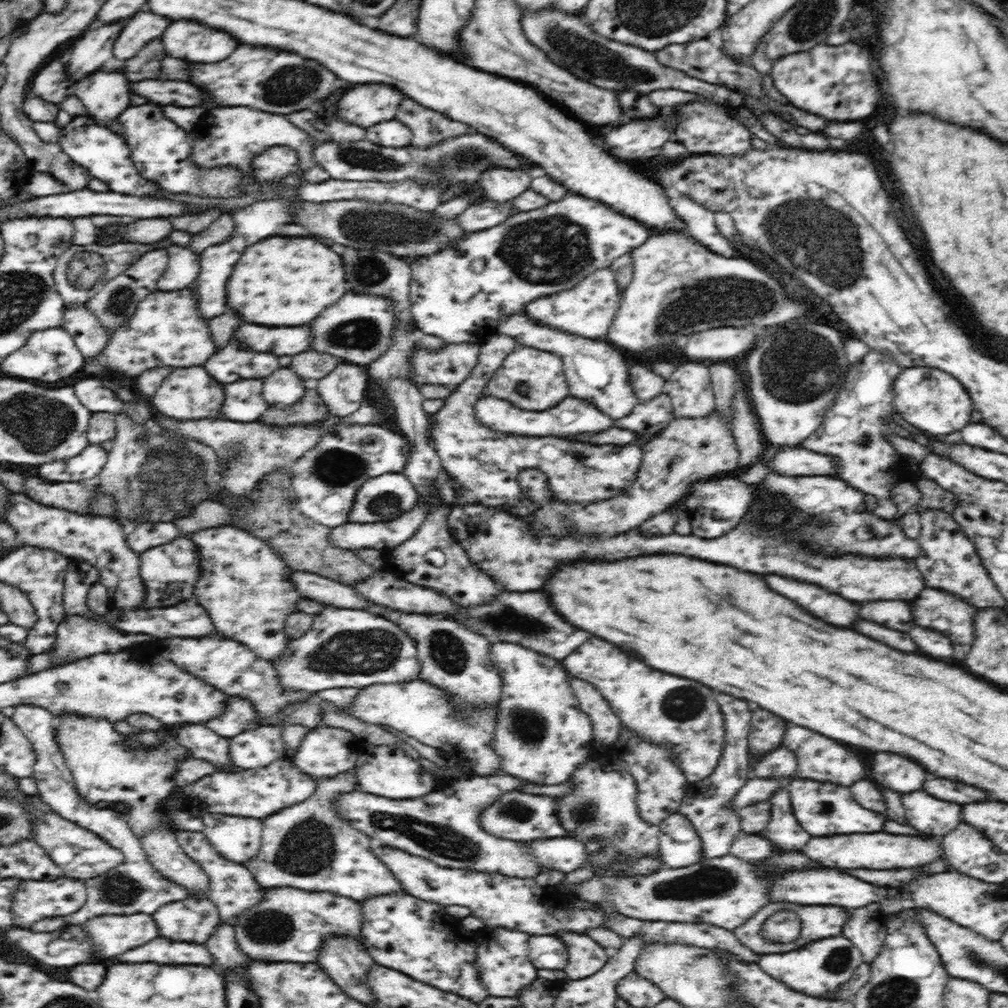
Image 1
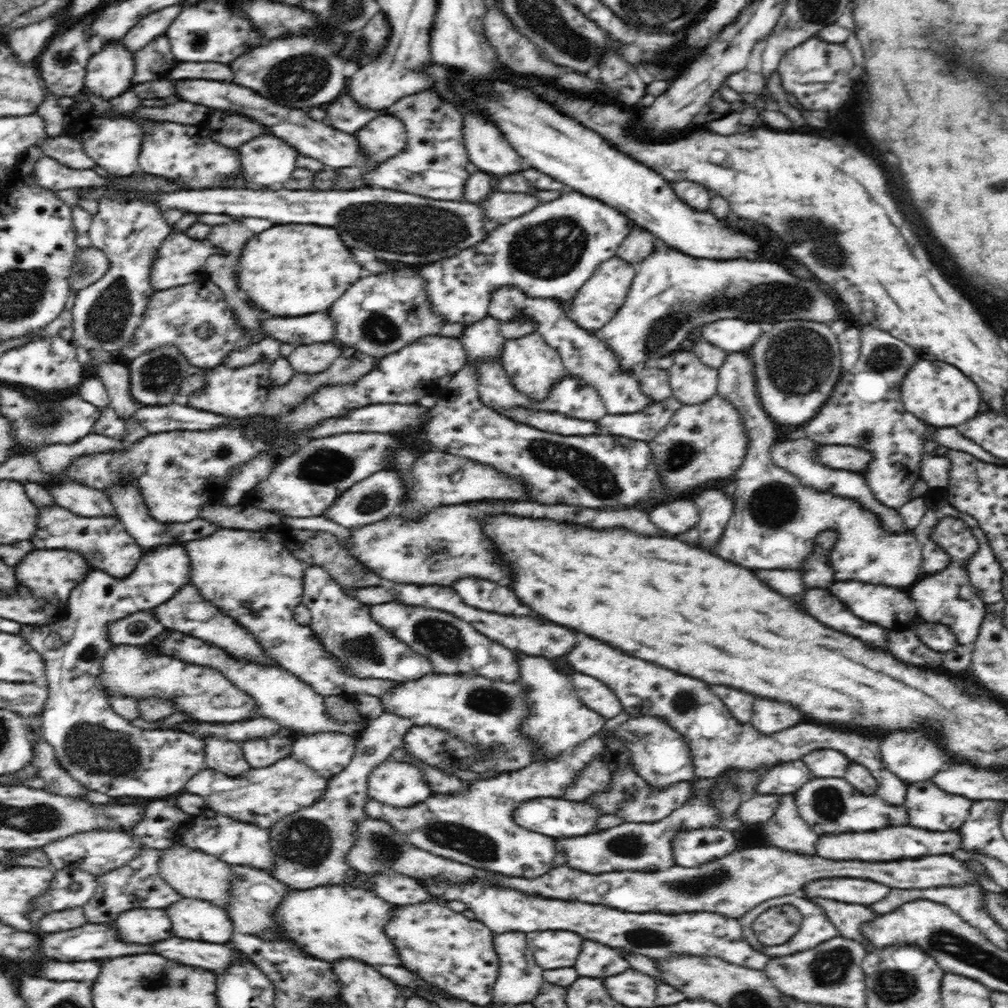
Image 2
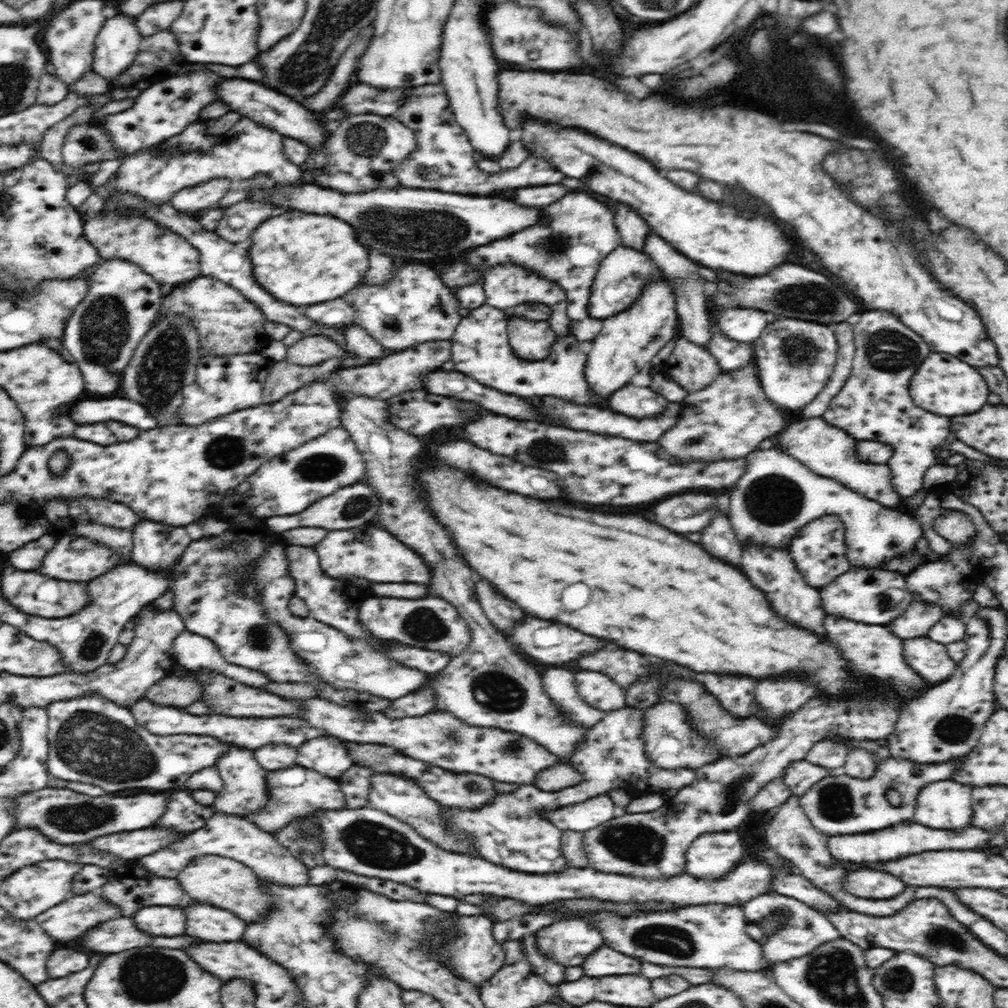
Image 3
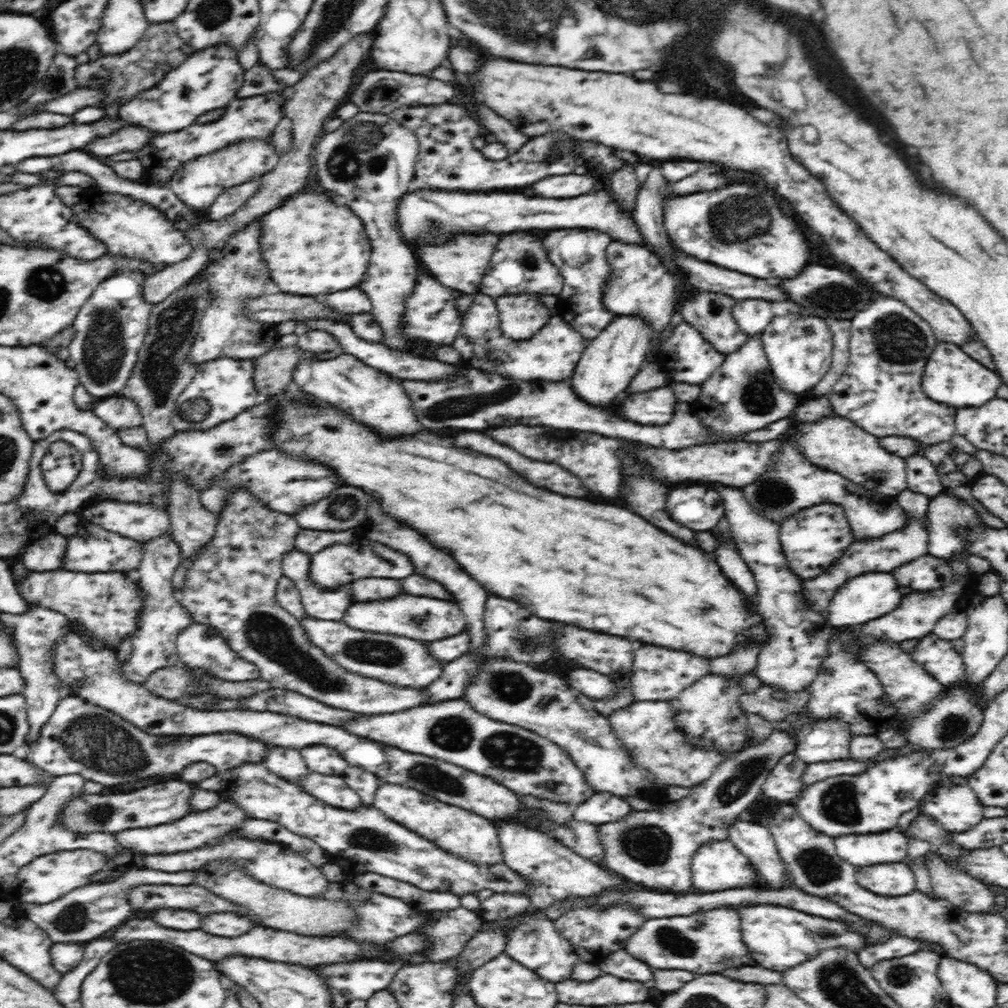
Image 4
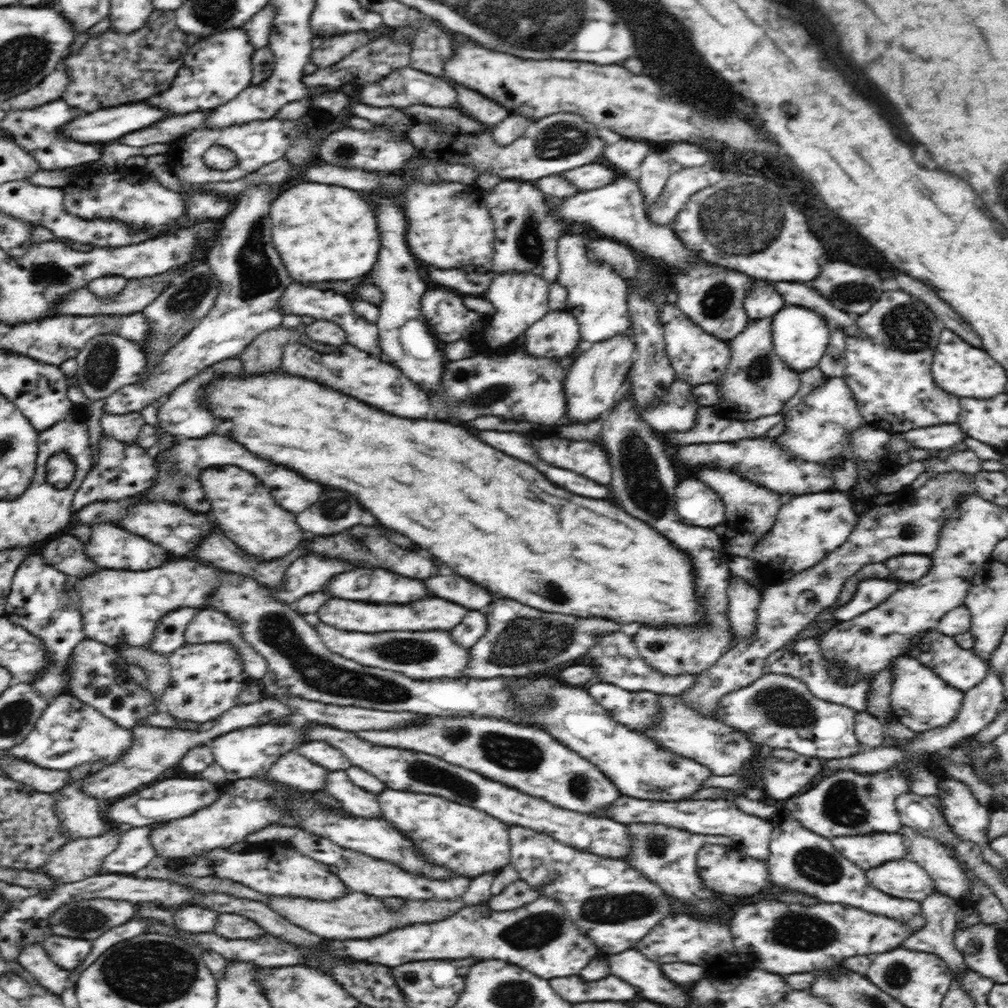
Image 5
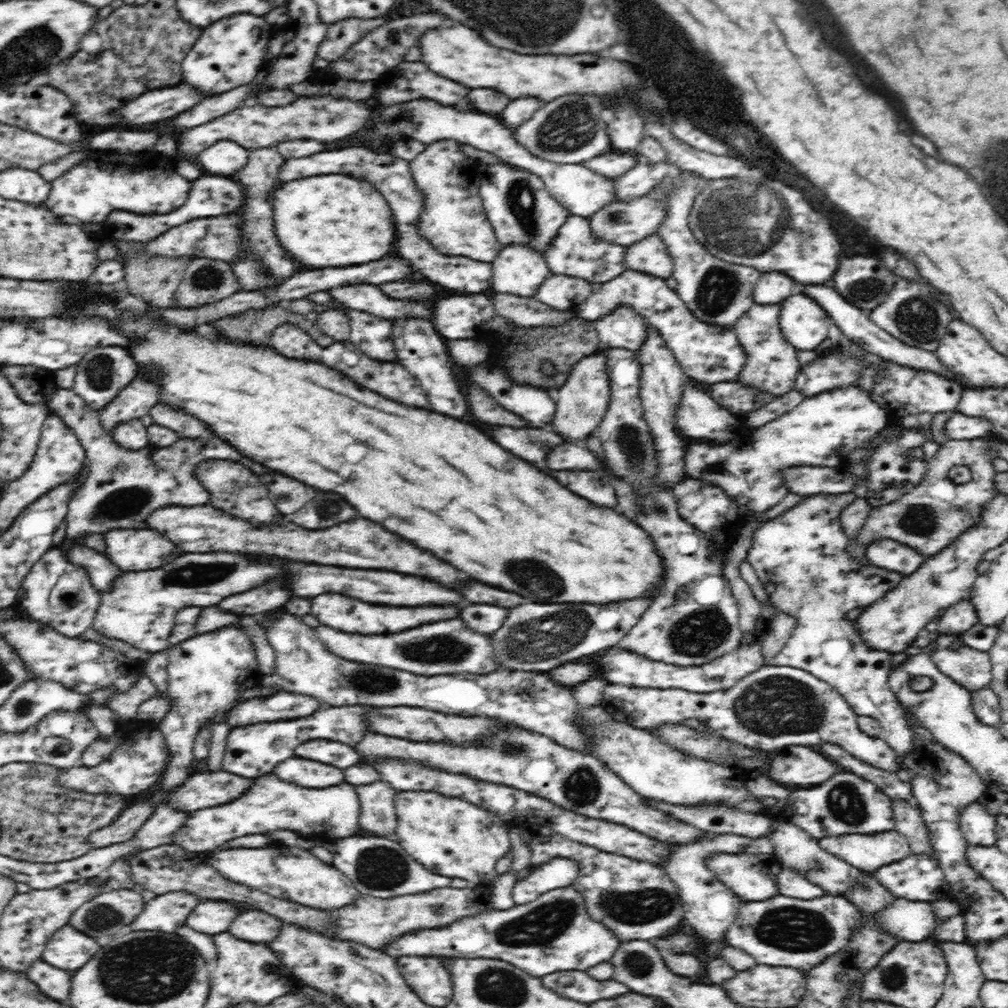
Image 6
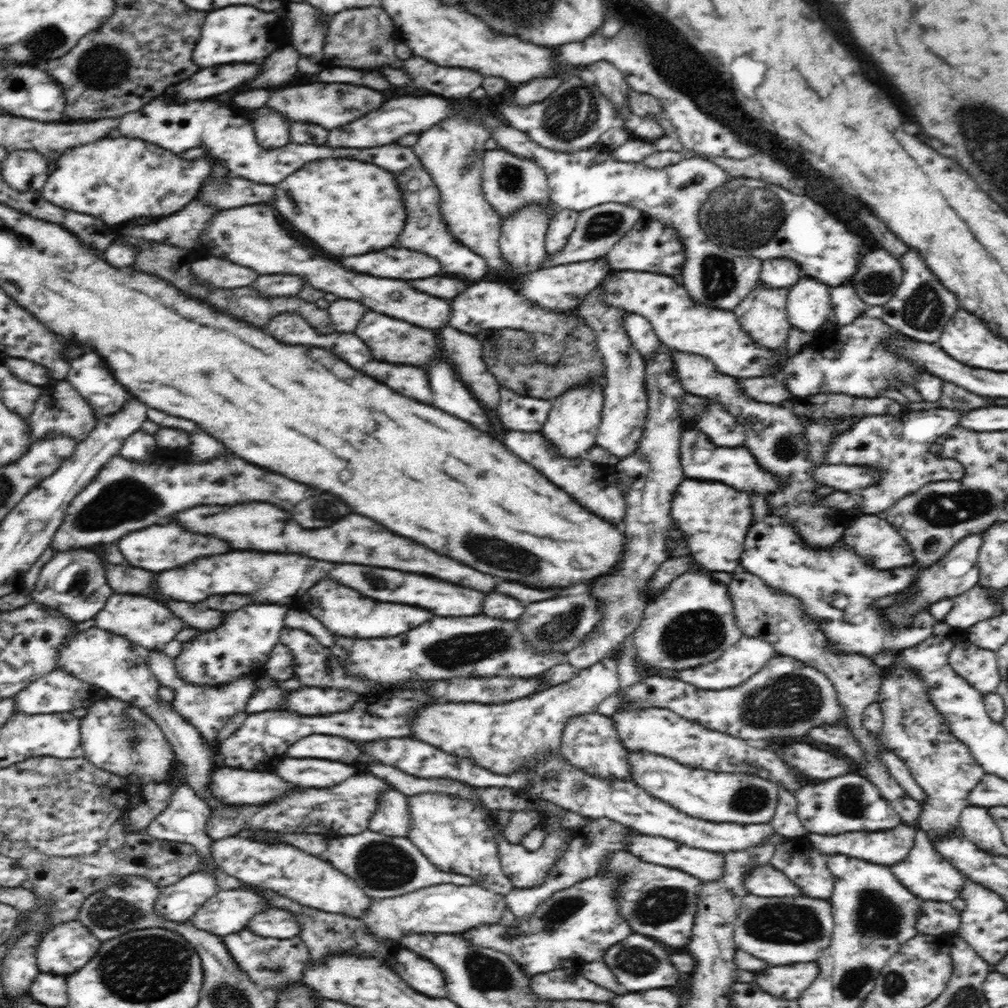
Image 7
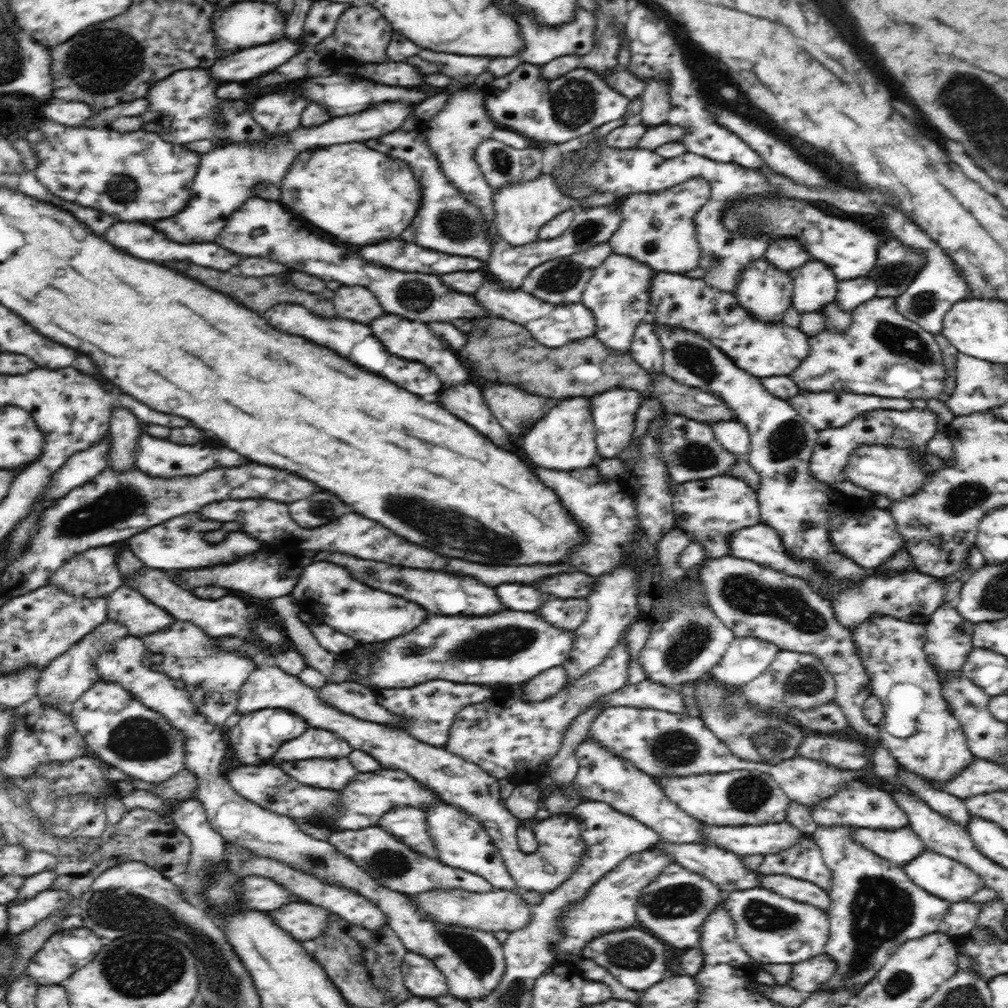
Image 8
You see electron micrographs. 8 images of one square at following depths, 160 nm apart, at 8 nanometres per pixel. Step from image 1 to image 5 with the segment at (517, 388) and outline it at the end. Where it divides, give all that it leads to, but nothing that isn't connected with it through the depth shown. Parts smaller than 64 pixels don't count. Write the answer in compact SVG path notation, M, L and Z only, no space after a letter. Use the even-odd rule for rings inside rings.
M496 272L490 283L486 294L495 308L490 316L486 328L486 338L483 342L486 346L501 350L502 346L512 343L522 332L525 332L534 322L544 318L551 310L548 307L549 282L533 274L533 272Z

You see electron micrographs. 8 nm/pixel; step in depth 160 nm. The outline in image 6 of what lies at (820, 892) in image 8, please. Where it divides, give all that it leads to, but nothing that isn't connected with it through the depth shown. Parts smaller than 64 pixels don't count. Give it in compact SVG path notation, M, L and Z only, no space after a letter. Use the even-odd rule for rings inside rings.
M718 853L718 856L714 854L706 859L705 865L717 876L718 880L721 880L722 884L730 888L739 900L762 901L778 896L777 878L780 866L774 862L770 854L762 854L762 860L760 860L760 854L738 853L732 856L728 853Z

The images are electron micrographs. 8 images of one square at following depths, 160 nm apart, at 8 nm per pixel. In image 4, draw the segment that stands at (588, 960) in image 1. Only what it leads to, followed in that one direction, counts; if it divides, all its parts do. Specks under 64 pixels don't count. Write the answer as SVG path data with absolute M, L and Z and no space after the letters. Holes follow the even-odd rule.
M618 950L612 956L606 956L606 960L600 964L600 968L604 974L612 974L622 980L636 980L636 982L652 980L652 970L644 962L636 960L634 956L630 956L624 950Z

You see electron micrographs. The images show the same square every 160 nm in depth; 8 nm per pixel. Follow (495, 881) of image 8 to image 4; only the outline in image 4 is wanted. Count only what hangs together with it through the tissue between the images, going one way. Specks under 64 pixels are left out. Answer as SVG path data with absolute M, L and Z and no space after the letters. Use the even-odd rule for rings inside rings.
M382 784L374 796L372 806L382 811L390 820L416 832L443 851L458 858L478 865L503 862L501 844L492 819L488 820L484 816L474 814L464 808L456 808L451 804L442 804L440 800L432 796L426 796L422 792L418 794L414 788L406 788L400 784Z

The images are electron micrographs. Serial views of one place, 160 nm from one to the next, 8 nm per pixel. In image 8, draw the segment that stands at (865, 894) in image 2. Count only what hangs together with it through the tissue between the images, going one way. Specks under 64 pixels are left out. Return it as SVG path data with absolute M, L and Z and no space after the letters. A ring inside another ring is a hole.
M926 849L914 860L902 866L905 873L924 891L948 903L958 903L966 901L984 887L983 880L979 878L978 873L968 868L965 864L960 864L952 860L949 856L938 854L937 852Z

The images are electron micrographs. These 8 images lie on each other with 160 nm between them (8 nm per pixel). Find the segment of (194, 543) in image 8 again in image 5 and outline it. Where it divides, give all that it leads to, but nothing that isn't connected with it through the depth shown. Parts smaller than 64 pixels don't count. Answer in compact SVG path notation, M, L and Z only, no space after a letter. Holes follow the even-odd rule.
M94 524L90 538L84 544L84 550L86 550L86 555L90 556L90 561L98 568L118 571L140 571L158 568L168 558L168 552L164 552L160 546L148 542L146 538L142 538L137 534L130 534L127 530L116 528L112 524Z

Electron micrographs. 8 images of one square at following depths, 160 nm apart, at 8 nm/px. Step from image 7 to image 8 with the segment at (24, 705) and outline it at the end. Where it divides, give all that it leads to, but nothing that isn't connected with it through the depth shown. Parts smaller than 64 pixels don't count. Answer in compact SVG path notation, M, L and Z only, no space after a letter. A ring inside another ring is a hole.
M111 620L104 621L100 626L94 628L79 640L76 644L72 644L62 656L54 658L40 675L40 680L37 684L38 699L43 704L58 704L58 702L70 702L75 700L85 692L88 691L98 680L101 680L95 667L95 658L106 648L111 647L111 644L118 640L118 637L127 637L128 631L125 626Z

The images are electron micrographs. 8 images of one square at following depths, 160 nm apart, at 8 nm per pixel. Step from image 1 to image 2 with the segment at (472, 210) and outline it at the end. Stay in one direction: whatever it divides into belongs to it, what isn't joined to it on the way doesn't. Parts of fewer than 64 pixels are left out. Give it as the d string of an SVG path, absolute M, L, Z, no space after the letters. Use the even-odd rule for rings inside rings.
M495 190L484 198L481 203L483 214L492 221L500 224L508 222L506 218L518 218L526 212L534 210L540 202L537 196L526 196L526 194L512 194L512 192L500 192Z

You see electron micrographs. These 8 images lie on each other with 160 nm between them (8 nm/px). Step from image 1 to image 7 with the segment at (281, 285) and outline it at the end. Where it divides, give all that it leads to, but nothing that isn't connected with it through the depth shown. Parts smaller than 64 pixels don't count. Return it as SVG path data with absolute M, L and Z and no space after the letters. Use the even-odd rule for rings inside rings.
M358 160L310 162L275 184L272 206L294 232L328 256L360 256L392 246L406 222L403 194L390 172Z

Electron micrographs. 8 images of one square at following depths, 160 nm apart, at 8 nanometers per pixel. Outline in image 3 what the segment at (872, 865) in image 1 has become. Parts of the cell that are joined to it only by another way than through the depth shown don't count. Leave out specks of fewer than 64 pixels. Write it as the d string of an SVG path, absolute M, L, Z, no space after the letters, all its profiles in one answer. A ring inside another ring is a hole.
M904 822L896 824L886 830L878 832L868 832L868 834L858 834L858 836L834 836L828 841L828 848L834 858L844 860L844 862L888 862L888 860L898 860L904 856L912 856L918 852L928 852L928 850L951 850L951 851L974 851L977 847L983 846L986 841L992 838L993 832L966 827L964 830L932 830L916 822Z

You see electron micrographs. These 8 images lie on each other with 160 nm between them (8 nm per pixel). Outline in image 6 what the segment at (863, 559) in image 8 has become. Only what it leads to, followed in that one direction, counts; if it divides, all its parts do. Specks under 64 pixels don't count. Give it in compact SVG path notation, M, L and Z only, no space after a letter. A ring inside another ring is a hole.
M880 538L866 549L866 557L875 567L880 567L892 572L899 572L903 576L908 576L916 572L920 565L926 560L924 555L920 555L906 545L898 543L897 540Z

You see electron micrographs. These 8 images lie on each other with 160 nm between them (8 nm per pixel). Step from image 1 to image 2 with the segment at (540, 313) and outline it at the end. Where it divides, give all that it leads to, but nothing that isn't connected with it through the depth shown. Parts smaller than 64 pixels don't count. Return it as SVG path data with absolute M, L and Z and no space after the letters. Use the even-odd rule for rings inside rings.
M618 256L605 260L597 266L593 275L586 280L584 286L576 293L569 302L564 303L566 316L570 317L580 328L584 330L600 330L608 324L610 319L618 312L624 304L632 279L637 271L637 265L628 264Z

